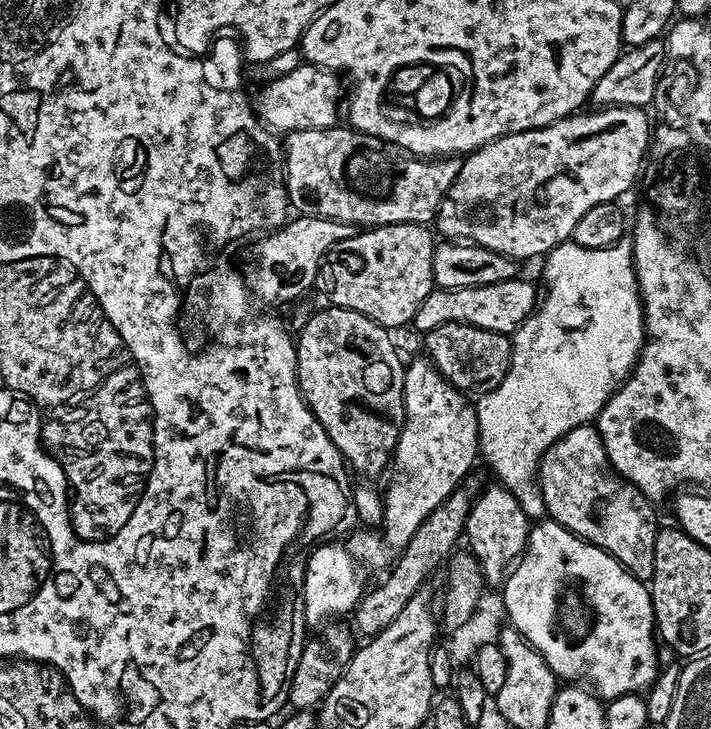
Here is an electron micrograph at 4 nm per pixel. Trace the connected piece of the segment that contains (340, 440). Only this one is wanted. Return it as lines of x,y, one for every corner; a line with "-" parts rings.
329,305
328,308
316,311
304,324
300,336
296,340
296,385
301,393
301,399
308,405
308,408
318,418
323,429
326,430
327,436
331,438
335,446
344,455
345,461
350,465
353,473
361,472
361,477
374,478
380,471
382,473
389,467
392,452
395,450
397,440
400,437
400,431
404,427
404,370
405,363
394,346
391,338
393,336
386,328
372,319
366,318
365,315
358,314
349,308
342,308
336,305

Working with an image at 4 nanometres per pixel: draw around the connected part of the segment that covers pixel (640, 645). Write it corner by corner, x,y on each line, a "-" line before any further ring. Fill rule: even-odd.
543,519
533,523
526,550
502,585
507,623
518,629
528,644
542,654
557,678
564,679
565,676
568,682
592,680
591,687
601,701
647,693
662,667
662,661
656,657
658,633
649,585
634,578
634,574
630,574
606,550
586,543
581,536
566,530
554,519
-
587,612
592,612
592,625
584,636
584,615

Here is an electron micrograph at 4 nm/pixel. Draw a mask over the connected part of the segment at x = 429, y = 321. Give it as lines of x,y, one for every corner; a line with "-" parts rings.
523,278
506,282
490,282
490,286
462,286
461,288
433,287
430,294
418,306
414,328
420,334
434,330
434,326
446,326
446,322
458,322
478,326
482,330
494,330
503,336
515,334
522,321
534,310
532,284

